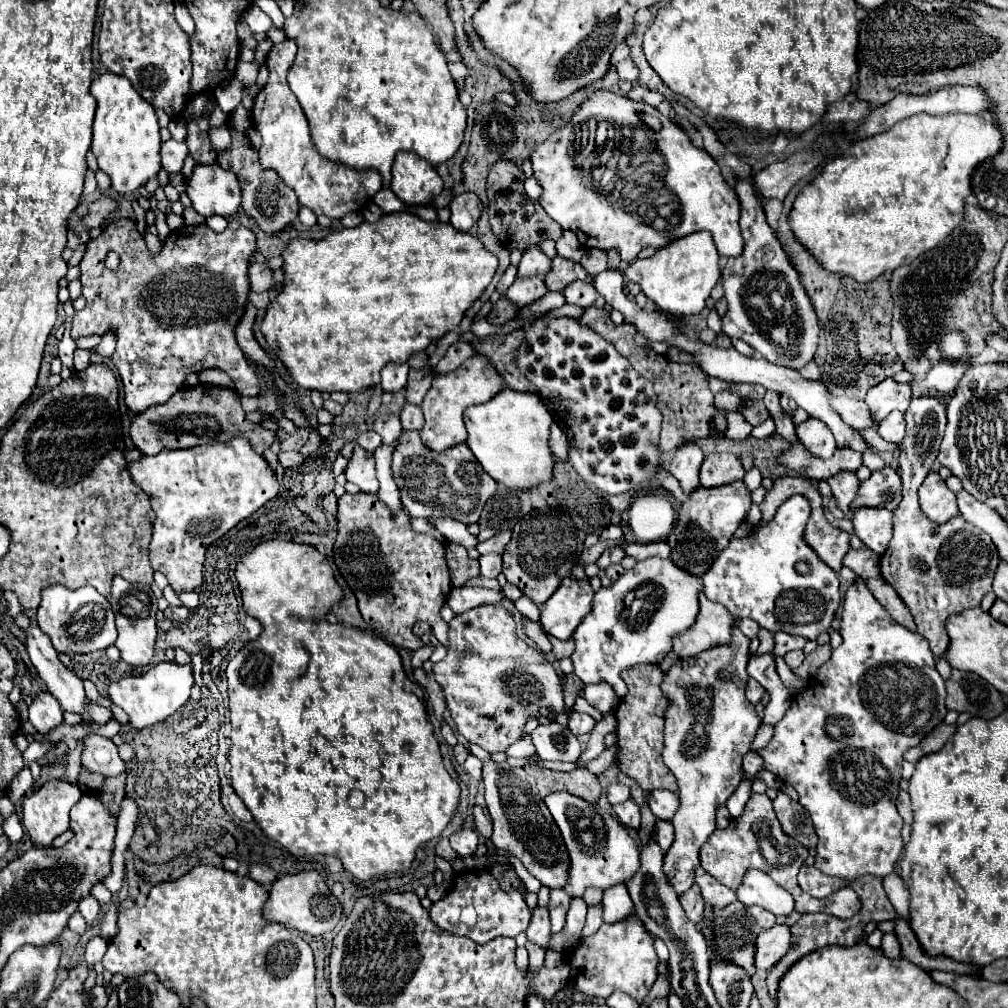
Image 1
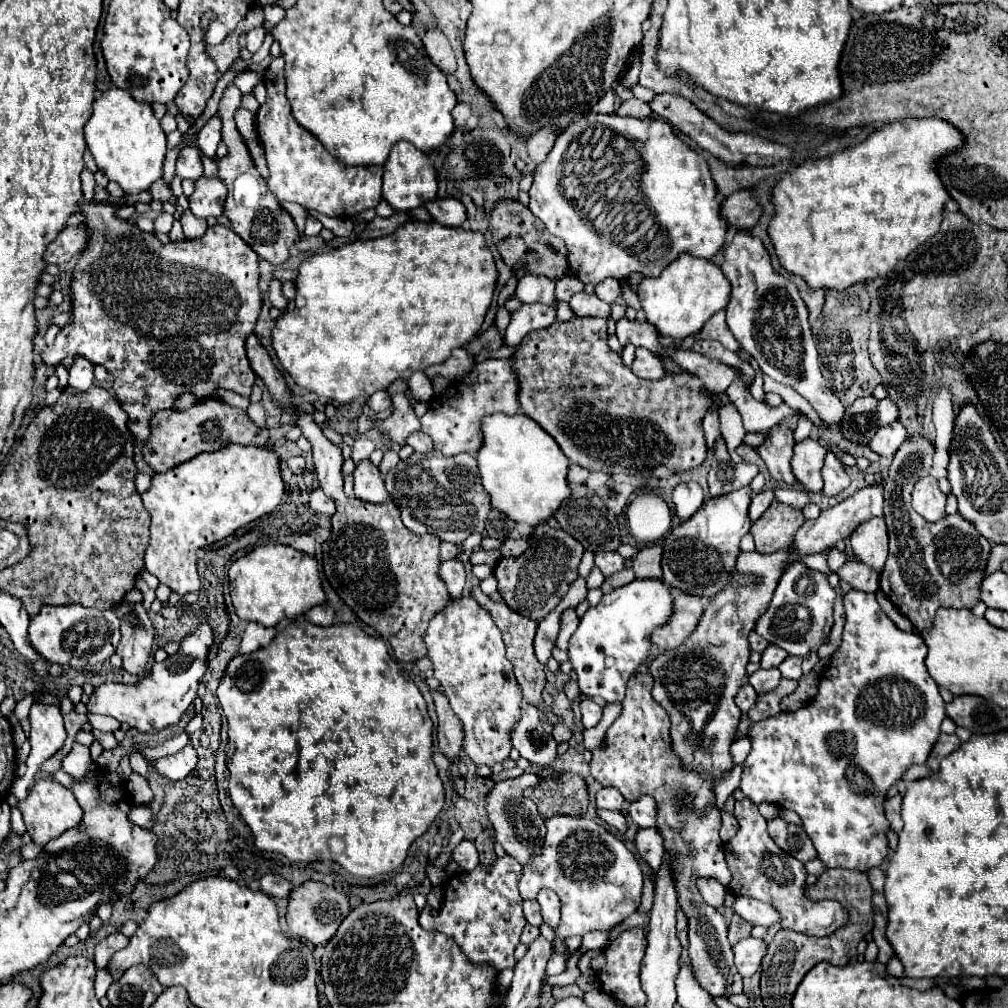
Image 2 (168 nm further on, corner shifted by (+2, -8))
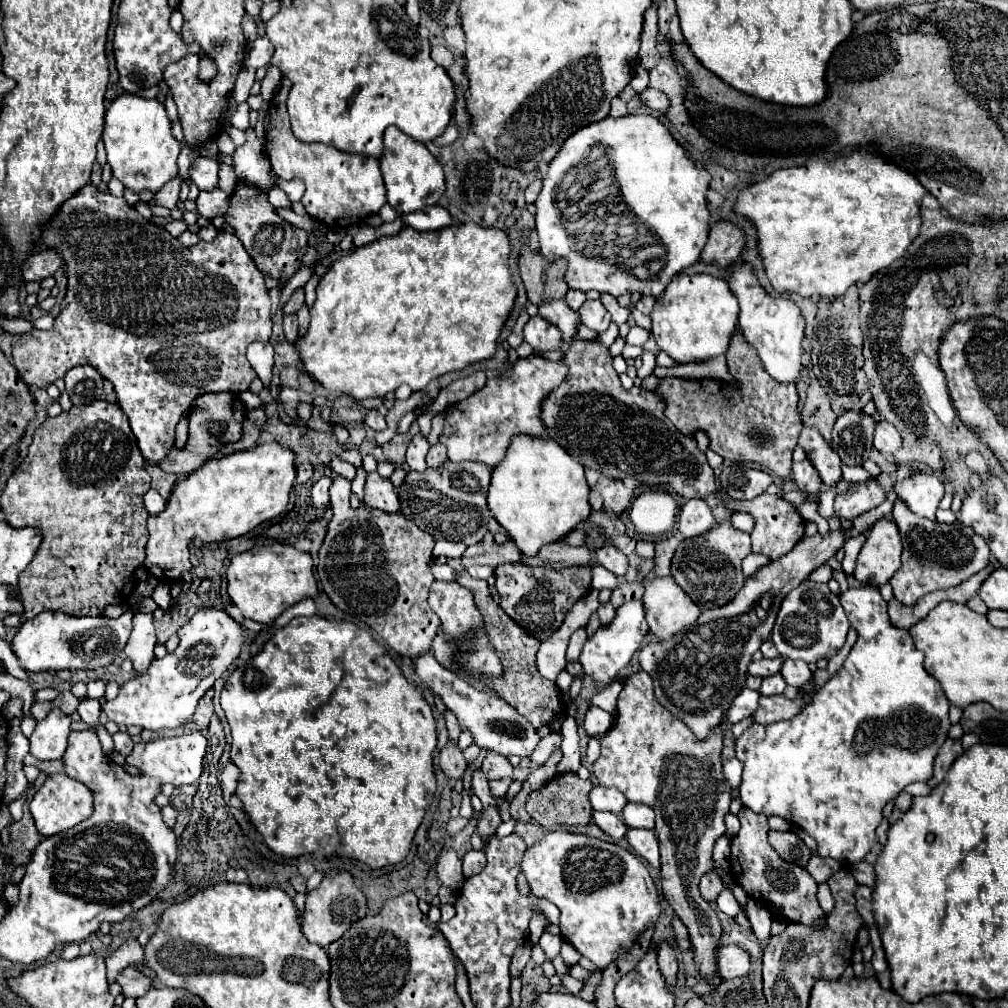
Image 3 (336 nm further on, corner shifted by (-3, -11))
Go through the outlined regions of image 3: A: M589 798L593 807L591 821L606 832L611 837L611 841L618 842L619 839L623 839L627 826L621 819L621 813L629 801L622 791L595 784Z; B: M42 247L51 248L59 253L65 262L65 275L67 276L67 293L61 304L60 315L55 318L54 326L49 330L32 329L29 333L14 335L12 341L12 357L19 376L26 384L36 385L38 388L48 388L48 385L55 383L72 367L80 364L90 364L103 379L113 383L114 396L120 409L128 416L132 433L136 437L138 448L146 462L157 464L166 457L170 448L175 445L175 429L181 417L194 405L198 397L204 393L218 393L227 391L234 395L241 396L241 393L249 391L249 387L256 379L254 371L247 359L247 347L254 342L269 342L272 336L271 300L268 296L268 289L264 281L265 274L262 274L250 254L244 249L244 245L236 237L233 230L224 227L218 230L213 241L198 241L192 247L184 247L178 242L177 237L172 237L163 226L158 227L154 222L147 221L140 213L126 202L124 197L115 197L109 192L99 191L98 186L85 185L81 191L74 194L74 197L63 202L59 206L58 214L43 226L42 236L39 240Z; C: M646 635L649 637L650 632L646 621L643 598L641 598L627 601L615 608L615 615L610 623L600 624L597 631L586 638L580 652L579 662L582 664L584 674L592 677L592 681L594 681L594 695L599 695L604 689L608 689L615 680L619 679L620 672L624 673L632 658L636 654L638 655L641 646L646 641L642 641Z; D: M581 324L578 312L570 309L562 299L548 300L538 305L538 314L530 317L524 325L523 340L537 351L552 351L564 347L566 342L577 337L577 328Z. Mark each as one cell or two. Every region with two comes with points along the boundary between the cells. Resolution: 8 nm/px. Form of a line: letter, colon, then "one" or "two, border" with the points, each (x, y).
A: two, border (593, 810), (604, 810), (620, 816)
B: one
C: one
D: two, border (537, 315), (539, 314), (552, 323), (561, 333), (561, 339), (565, 343)

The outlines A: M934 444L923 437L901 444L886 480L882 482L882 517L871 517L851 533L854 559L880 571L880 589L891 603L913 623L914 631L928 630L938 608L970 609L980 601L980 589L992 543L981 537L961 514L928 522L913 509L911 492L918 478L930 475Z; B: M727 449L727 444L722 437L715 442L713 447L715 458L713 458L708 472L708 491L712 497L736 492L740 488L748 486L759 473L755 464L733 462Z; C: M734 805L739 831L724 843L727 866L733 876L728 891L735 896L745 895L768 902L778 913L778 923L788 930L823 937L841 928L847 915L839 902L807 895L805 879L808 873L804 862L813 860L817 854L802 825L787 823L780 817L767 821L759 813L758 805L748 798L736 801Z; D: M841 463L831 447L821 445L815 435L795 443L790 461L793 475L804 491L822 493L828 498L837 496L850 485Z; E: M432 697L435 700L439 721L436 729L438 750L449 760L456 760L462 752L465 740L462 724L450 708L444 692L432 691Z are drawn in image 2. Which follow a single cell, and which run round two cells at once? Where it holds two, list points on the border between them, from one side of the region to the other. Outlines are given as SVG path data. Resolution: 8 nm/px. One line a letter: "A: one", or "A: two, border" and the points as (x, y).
A: two, border (882, 516), (888, 536), (888, 554), (881, 571)
B: one
C: two, border (768, 821), (766, 832), (771, 839), (785, 852), (793, 855), (803, 863)
D: two, border (826, 447), (820, 470), (822, 492)
E: one

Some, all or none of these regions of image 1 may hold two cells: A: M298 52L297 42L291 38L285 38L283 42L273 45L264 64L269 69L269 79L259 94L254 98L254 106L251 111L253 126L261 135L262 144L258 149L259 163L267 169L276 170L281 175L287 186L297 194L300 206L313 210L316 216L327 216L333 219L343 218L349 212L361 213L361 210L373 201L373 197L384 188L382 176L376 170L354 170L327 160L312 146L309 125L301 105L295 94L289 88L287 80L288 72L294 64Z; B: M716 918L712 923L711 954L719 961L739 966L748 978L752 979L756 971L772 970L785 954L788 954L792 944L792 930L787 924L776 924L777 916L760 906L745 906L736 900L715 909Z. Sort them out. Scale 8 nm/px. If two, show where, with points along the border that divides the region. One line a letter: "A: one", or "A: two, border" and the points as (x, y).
A: one
B: two, border (775, 922), (754, 940), (754, 966), (756, 970)

